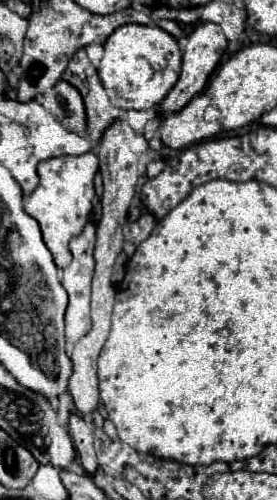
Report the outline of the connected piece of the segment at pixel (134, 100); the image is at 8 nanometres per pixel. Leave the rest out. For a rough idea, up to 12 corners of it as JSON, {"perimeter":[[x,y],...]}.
{"perimeter":[[121,25],[99,77],[111,103],[151,109],[181,71],[177,39]]}

